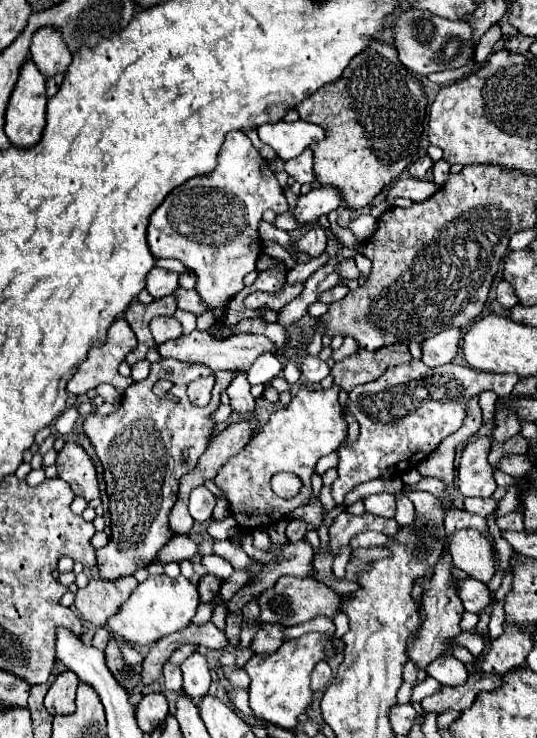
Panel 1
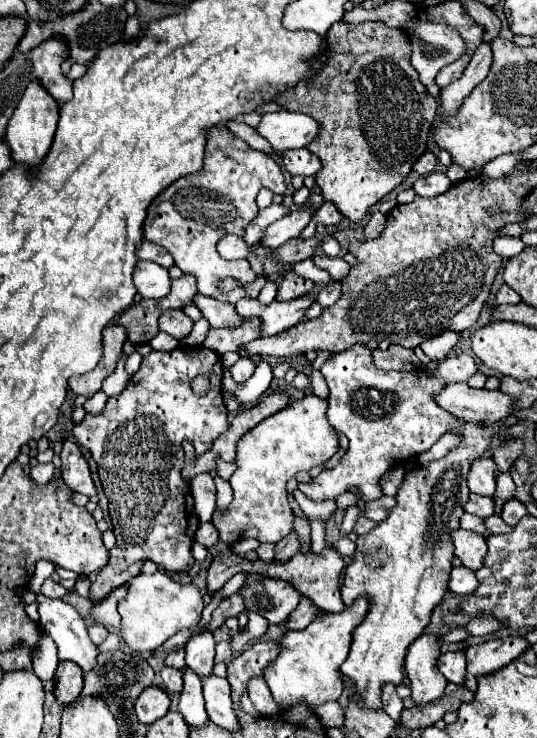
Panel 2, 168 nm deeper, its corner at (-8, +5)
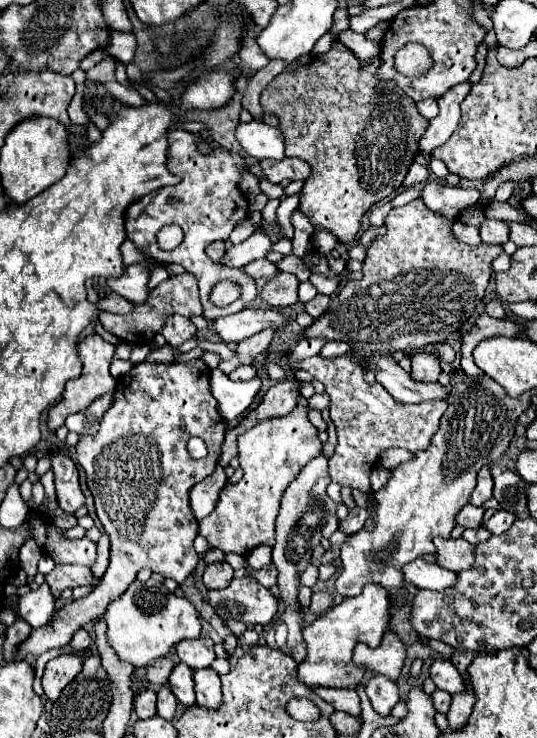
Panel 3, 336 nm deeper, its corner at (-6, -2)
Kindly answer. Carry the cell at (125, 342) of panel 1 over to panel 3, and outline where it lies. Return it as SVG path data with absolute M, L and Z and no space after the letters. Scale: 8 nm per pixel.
M99 334L85 336L79 342L79 354L81 354L81 362L83 362L83 372L81 372L81 376L77 380L67 382L65 392L63 392L63 398L49 410L47 424L49 424L51 430L57 430L61 424L65 424L65 418L69 414L85 410L101 394L115 390L115 380L113 380L113 376L109 372L109 366L111 366L111 360L113 360L113 352L115 352L115 346L111 342L107 342L107 340L103 340Z

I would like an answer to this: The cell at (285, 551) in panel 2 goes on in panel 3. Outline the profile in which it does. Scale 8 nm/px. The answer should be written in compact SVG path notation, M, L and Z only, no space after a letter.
M273 562L269 566L265 566L263 570L257 570L257 572L247 570L247 574L253 576L253 578L257 578L265 588L273 588L277 584L277 568L275 568Z

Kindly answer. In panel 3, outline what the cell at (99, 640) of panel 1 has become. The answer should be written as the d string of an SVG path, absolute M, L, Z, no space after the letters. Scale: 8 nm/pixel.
M77 630L77 634L73 636L73 640L69 642L73 648L77 648L77 650L87 650L87 648L91 648L93 644L95 644L95 640L89 636L89 632L87 630Z

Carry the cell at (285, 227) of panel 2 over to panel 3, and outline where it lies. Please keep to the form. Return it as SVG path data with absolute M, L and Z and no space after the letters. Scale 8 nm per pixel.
M257 232L251 238L247 238L245 242L233 246L231 250L227 250L221 264L243 268L243 266L247 266L249 262L253 262L257 258L265 258L271 248L273 248L271 238L267 234L263 234L263 232Z

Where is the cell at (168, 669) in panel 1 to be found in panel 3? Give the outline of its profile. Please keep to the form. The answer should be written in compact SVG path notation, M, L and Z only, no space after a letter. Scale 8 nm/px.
M161 686L161 690L157 692L159 700L157 700L157 716L165 718L165 720L173 720L175 716L175 708L177 708L177 698L173 696L173 692L169 690L169 686Z

